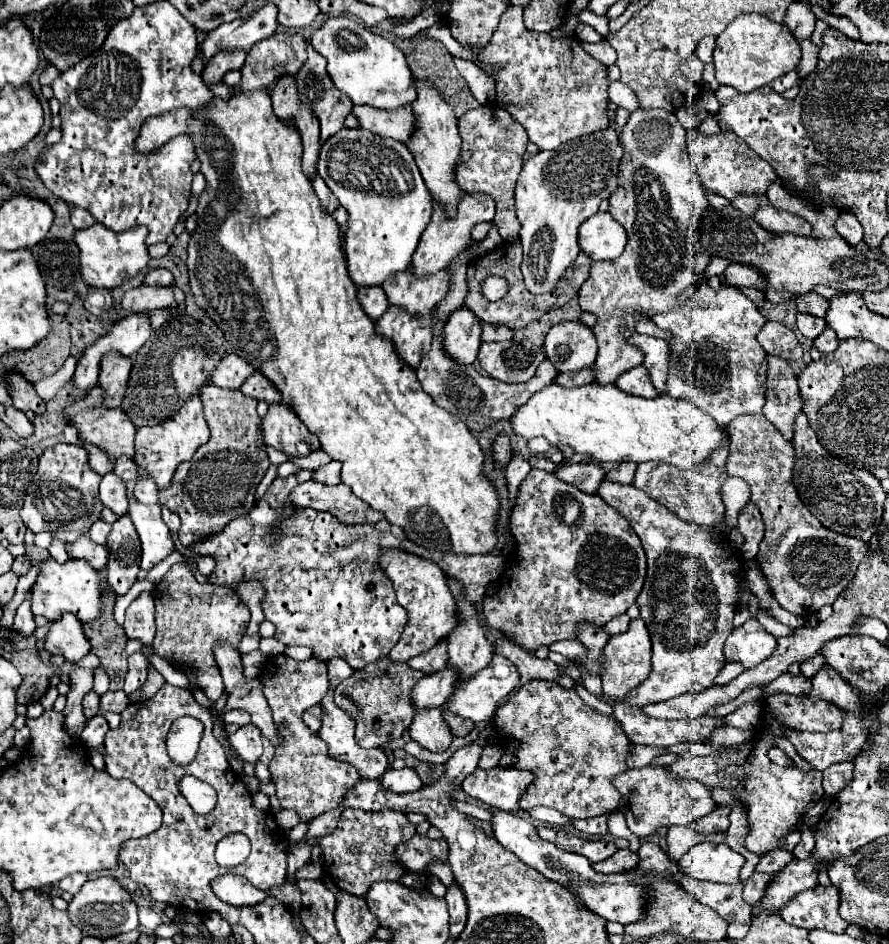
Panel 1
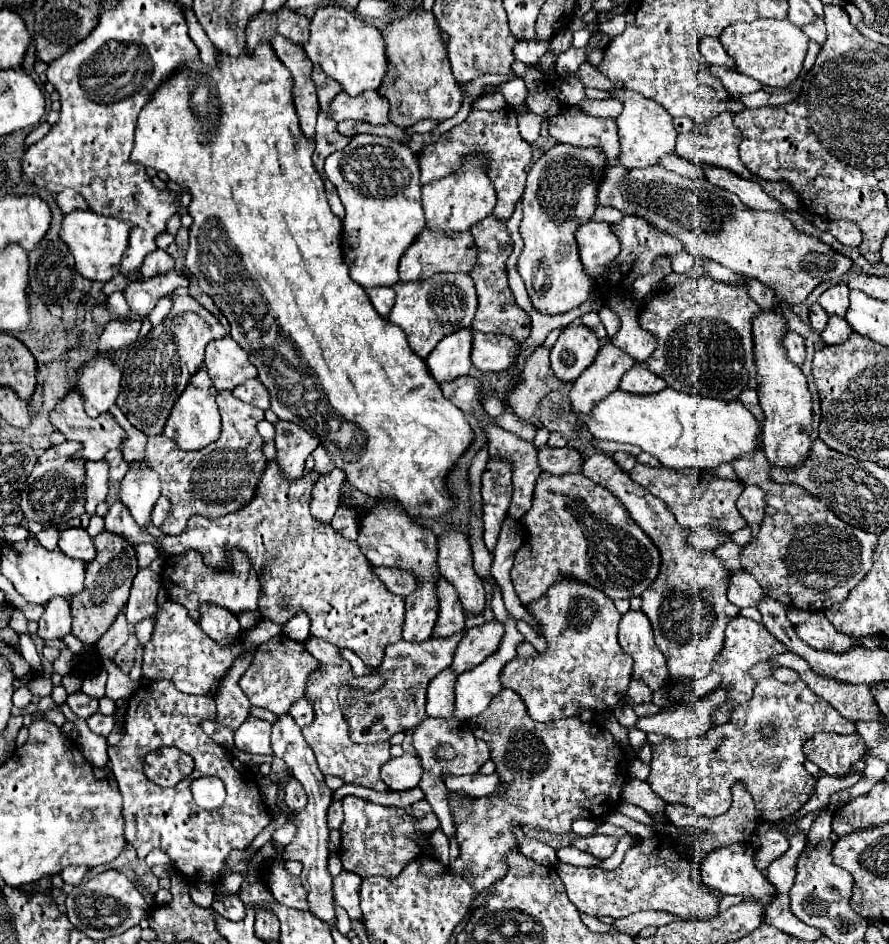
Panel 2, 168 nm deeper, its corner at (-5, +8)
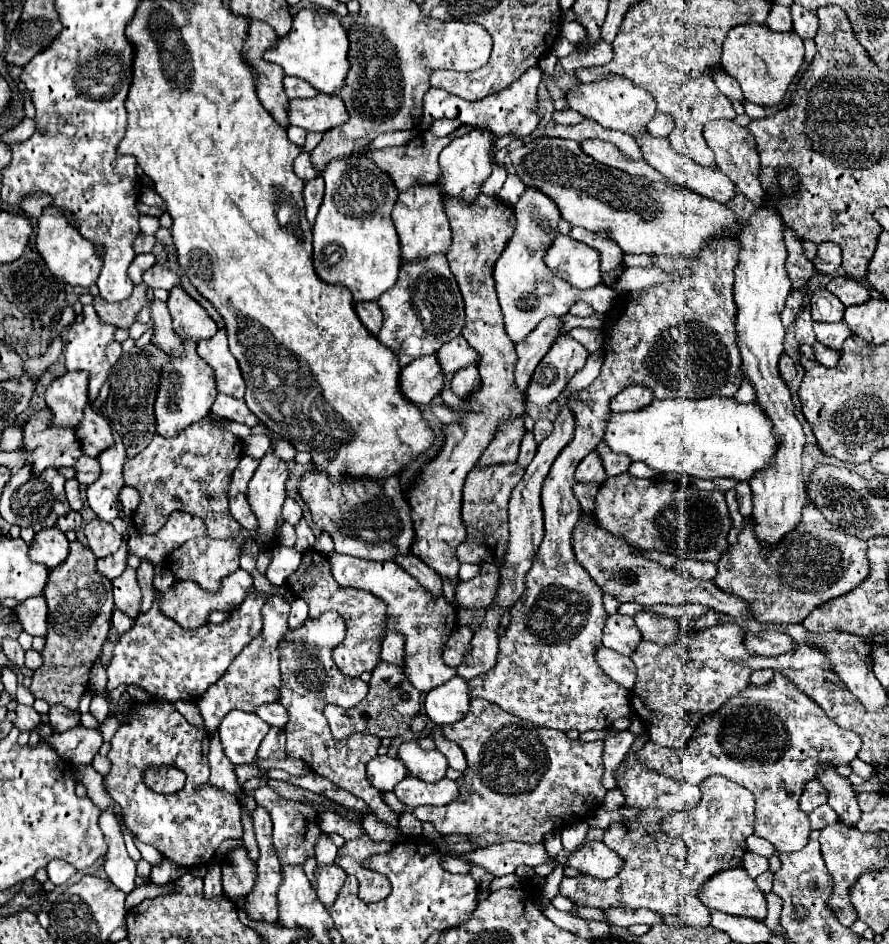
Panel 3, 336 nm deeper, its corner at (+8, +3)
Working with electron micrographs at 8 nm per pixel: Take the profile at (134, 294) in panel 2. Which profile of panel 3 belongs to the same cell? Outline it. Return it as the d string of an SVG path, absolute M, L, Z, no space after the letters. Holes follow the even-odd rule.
M154 264L152 268L148 268L148 270L144 272L144 284L146 284L148 288L172 290L178 282L180 282L178 276L176 276L172 270L168 270L166 266L162 266L162 264Z

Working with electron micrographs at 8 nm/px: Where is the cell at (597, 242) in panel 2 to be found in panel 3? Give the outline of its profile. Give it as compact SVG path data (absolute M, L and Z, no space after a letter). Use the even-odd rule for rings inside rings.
M558 234L544 256L544 264L574 288L586 290L600 284L600 254L570 236Z

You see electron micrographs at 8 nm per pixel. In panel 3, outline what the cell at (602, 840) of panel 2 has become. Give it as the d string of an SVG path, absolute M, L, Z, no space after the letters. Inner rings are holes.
M586 842L580 850L572 852L568 864L592 878L614 878L622 870L622 858L604 842Z

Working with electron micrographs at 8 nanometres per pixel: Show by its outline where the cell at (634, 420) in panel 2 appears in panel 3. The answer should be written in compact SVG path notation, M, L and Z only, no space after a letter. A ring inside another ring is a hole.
M672 398L672 400L652 400L646 410L636 410L630 414L612 414L606 428L606 442L614 452L628 454L632 460L642 460L658 472L680 472L694 478L716 480L734 478L738 482L748 482L756 472L766 470L774 464L778 438L770 426L770 418L758 404L740 404L734 398Z

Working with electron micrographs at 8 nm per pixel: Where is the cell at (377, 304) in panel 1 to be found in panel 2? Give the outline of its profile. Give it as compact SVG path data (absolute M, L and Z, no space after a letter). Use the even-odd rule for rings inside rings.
M375 287L375 289L367 289L367 295L375 307L375 311L381 315L381 317L387 317L387 313L391 311L393 307L393 301L395 301L395 291L393 287Z

